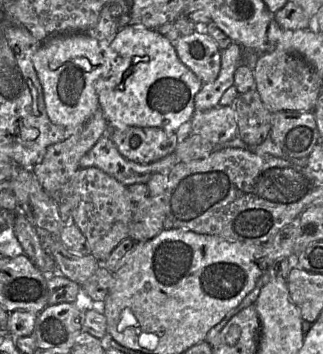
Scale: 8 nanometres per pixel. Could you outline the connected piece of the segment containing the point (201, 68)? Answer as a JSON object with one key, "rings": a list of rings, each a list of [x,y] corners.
{"rings":[[[193,32],[175,42],[180,61],[189,68],[203,84],[214,82],[221,68],[221,51],[215,40],[207,33]]]}

